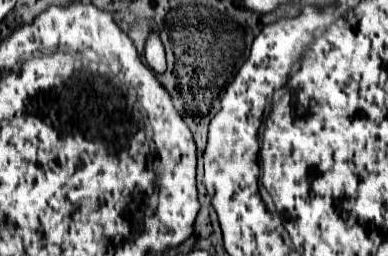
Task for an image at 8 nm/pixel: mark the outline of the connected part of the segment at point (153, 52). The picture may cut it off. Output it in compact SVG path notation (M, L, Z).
M152 33L146 41L146 51L144 51L146 63L154 73L164 73L166 71L166 57L164 57L164 47L160 45L160 39L156 33Z

